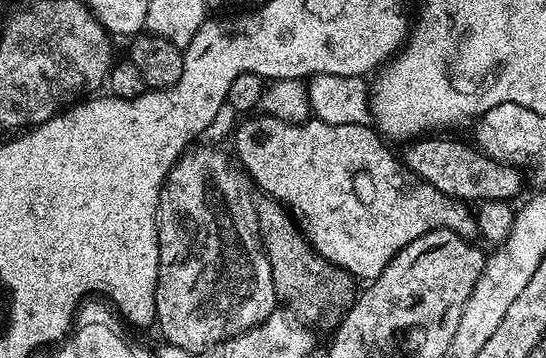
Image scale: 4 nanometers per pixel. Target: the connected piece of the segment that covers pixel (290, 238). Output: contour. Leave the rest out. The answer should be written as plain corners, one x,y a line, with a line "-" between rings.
272,218
262,226
262,241
272,265
277,299
309,327
330,325
335,328
353,305
354,279
348,271
324,259
302,233
301,227
288,218

